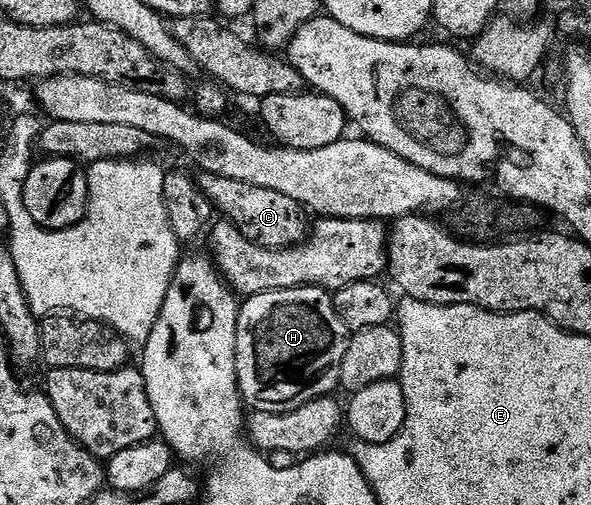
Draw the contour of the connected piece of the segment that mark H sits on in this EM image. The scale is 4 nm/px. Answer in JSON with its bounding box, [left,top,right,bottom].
[236,288,351,414]

